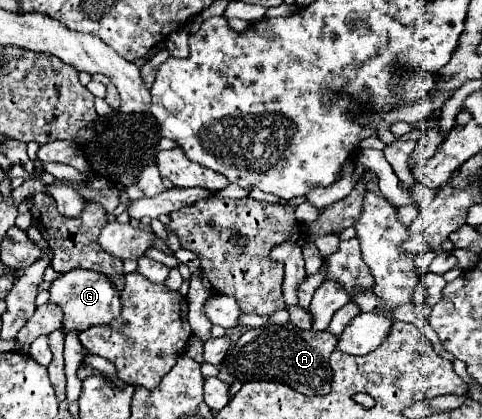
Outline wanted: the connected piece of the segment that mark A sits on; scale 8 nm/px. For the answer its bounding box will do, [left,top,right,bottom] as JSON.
[219,326,337,394]

